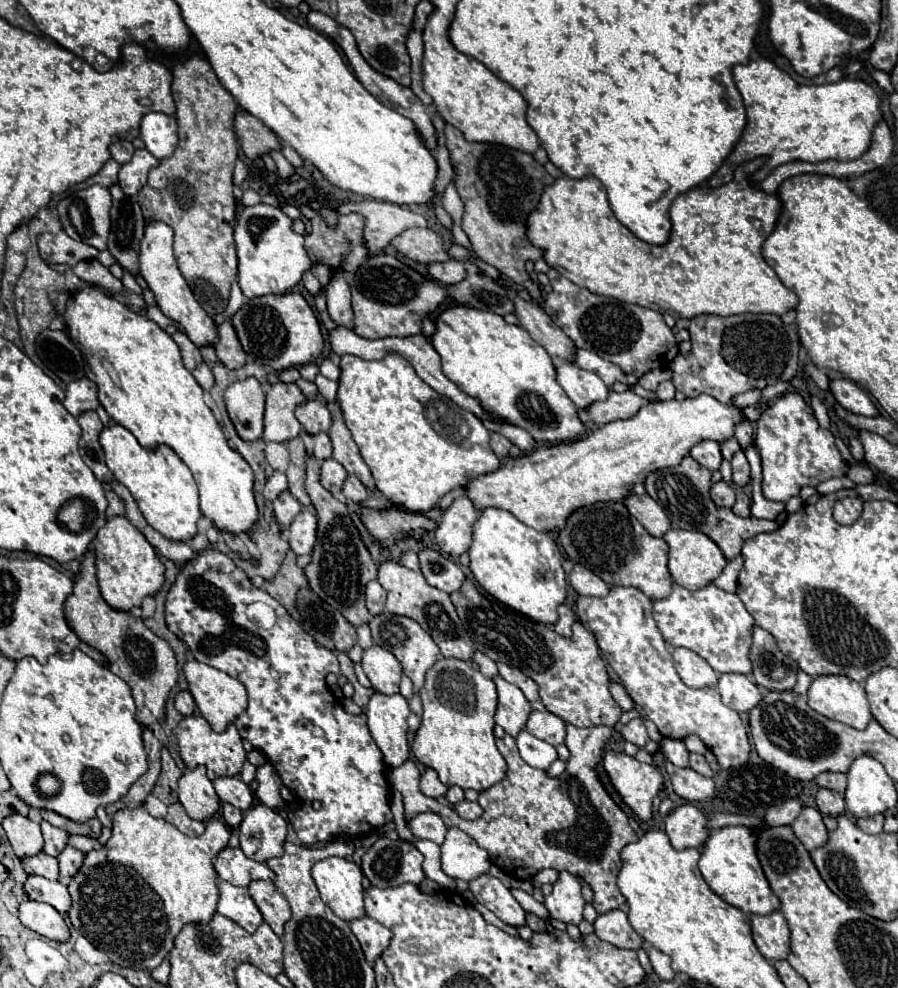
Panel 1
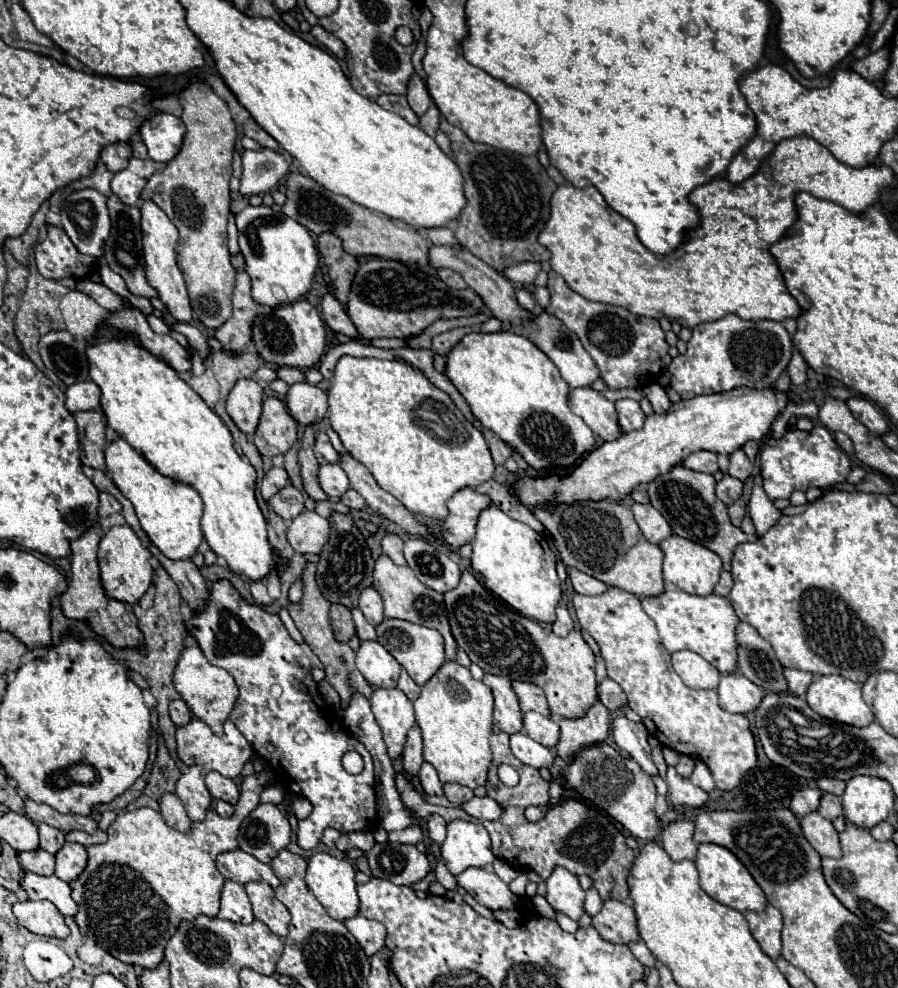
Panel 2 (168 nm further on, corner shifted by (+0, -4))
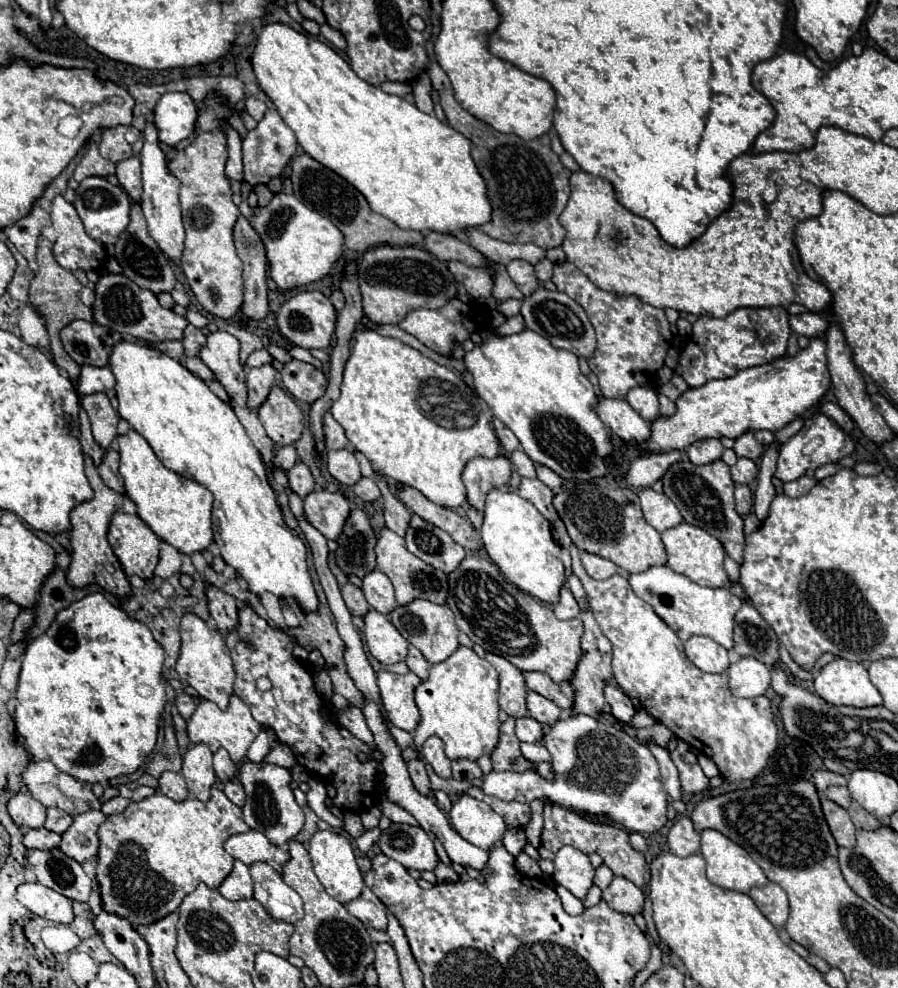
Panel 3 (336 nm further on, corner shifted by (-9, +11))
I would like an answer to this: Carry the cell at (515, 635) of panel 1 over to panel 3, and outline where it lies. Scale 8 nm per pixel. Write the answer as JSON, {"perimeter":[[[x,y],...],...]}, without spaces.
{"perimeter":[[[474,553],[464,557],[448,575],[446,603],[456,615],[458,629],[488,653],[508,659],[520,671],[544,671],[556,683],[572,679],[572,669],[576,669],[576,661],[580,659],[580,637],[584,633],[580,619],[556,619],[550,603],[520,591],[488,559]]]}

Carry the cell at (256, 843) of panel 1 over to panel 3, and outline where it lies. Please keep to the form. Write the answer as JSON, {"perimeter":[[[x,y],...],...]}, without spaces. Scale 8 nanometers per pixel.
{"perimeter":[[[246,761],[238,771],[238,779],[246,791],[242,815],[244,815],[244,821],[248,823],[248,827],[264,833],[274,845],[284,845],[286,841],[294,839],[294,835],[304,825],[304,813],[294,801],[294,793],[290,789],[290,781],[292,781],[290,771],[284,767],[278,767],[274,763]]]}

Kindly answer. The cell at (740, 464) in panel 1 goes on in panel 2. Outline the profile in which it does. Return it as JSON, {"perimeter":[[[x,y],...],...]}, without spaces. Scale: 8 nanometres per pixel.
{"perimeter":[[[735,450],[731,456],[729,456],[731,464],[729,464],[729,474],[741,482],[745,482],[751,472],[753,472],[753,464],[749,462],[749,458],[745,456],[743,450]]]}

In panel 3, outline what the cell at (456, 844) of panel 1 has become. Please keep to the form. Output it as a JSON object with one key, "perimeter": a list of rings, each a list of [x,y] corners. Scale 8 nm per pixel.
{"perimeter":[[[460,795],[448,815],[450,825],[472,845],[490,849],[504,835],[506,823],[490,805],[470,795]]]}

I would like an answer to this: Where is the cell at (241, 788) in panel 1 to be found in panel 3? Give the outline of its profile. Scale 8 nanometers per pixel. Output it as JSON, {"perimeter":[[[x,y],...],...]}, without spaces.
{"perimeter":[[[218,749],[214,753],[214,771],[216,771],[218,779],[222,779],[222,781],[228,781],[236,775],[236,763],[230,759],[226,749]]]}

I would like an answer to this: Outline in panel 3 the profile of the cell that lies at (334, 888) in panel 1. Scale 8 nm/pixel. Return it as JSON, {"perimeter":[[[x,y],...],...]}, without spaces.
{"perimeter":[[[316,831],[312,835],[312,839],[310,839],[308,853],[312,857],[316,877],[320,879],[320,883],[324,885],[324,889],[326,889],[326,893],[330,897],[334,897],[336,901],[346,905],[346,903],[350,903],[352,899],[356,899],[362,893],[362,887],[364,887],[362,873],[360,873],[360,869],[356,865],[352,845],[350,845],[350,841],[346,837],[342,837],[336,831]]]}

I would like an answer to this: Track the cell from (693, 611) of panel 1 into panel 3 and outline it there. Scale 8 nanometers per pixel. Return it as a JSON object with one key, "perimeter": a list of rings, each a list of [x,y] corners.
{"perimeter":[[[668,565],[662,567],[650,567],[644,573],[628,575],[628,583],[632,591],[646,601],[654,613],[680,637],[680,641],[686,641],[692,635],[706,635],[718,641],[722,647],[732,649],[732,627],[734,627],[734,615],[742,605],[742,599],[730,593],[728,587],[722,589],[710,589],[700,587],[688,577],[674,573]]]}

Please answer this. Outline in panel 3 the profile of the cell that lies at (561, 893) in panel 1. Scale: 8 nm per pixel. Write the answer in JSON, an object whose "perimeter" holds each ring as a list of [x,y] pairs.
{"perimeter":[[[562,847],[554,857],[554,865],[554,881],[572,891],[578,899],[584,899],[594,879],[594,867],[588,855],[574,847]]]}

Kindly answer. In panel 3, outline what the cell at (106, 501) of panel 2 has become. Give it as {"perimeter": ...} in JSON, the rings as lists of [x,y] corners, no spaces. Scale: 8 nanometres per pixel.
{"perimeter":[[[106,449],[106,453],[104,453],[104,459],[102,459],[102,463],[98,465],[98,475],[102,477],[102,481],[110,487],[110,489],[114,489],[114,491],[118,491],[118,493],[124,493],[124,485],[122,485],[122,477],[120,477],[120,473],[118,473],[118,451],[116,449]]]}

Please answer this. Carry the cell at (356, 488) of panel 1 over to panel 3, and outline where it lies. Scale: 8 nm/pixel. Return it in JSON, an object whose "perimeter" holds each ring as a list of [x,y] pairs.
{"perimeter":[[[362,477],[362,479],[352,487],[352,491],[354,491],[362,501],[376,501],[376,499],[380,497],[380,489],[376,487],[374,479],[366,479],[366,477]]]}

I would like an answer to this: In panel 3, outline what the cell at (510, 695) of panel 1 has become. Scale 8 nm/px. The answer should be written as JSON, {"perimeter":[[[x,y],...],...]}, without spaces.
{"perimeter":[[[486,653],[486,661],[492,663],[500,675],[500,709],[516,719],[526,717],[526,683],[522,671],[516,669],[508,659],[494,653]]]}

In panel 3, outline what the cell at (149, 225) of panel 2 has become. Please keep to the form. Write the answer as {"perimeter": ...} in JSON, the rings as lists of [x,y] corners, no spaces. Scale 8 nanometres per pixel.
{"perimeter":[[[146,121],[144,129],[144,147],[140,151],[140,163],[142,163],[142,213],[148,223],[150,237],[158,243],[158,247],[174,259],[174,263],[180,263],[180,253],[184,249],[184,225],[180,217],[180,201],[178,201],[178,189],[180,181],[168,171],[168,159],[166,153],[160,149],[160,141],[156,135],[156,127],[152,121]]]}

